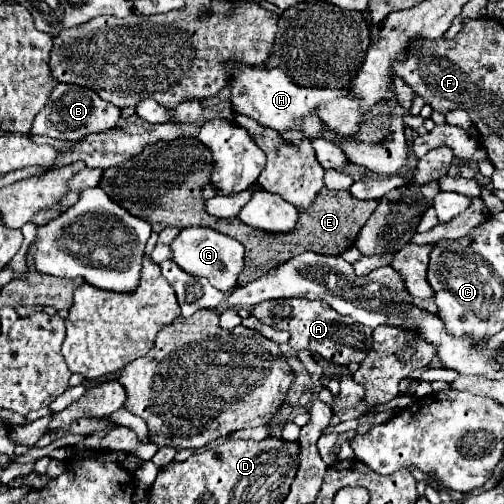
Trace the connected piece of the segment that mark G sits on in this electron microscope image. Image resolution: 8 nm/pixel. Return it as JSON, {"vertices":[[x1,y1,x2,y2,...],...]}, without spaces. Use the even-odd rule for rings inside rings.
{"vertices":[[183,228,181,234,171,244,173,262,177,262,183,270,195,276,207,278,217,290,229,292,237,286,237,276,243,270,243,244,223,236,217,230,205,228]]}

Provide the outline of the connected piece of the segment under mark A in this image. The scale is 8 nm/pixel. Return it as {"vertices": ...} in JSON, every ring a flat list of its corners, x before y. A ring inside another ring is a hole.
{"vertices":[[279,298,279,300,267,300,261,304,255,304,251,310,251,316,261,320,263,324,285,330,291,334,289,346,291,350,309,350,321,354,325,360,331,360,335,364,347,366,351,362,361,364,373,344,373,330,365,328,363,324,349,326,349,320,331,310,325,302,319,300,307,300,307,298]]}

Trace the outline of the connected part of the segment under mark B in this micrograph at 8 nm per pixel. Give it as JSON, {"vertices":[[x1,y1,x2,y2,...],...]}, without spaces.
{"vertices":[[57,84,51,90,51,96,43,110,35,116,31,134,49,136,57,140,81,140,85,134,99,134,115,128,121,120,117,106,101,100,93,90,87,90,77,84]]}

